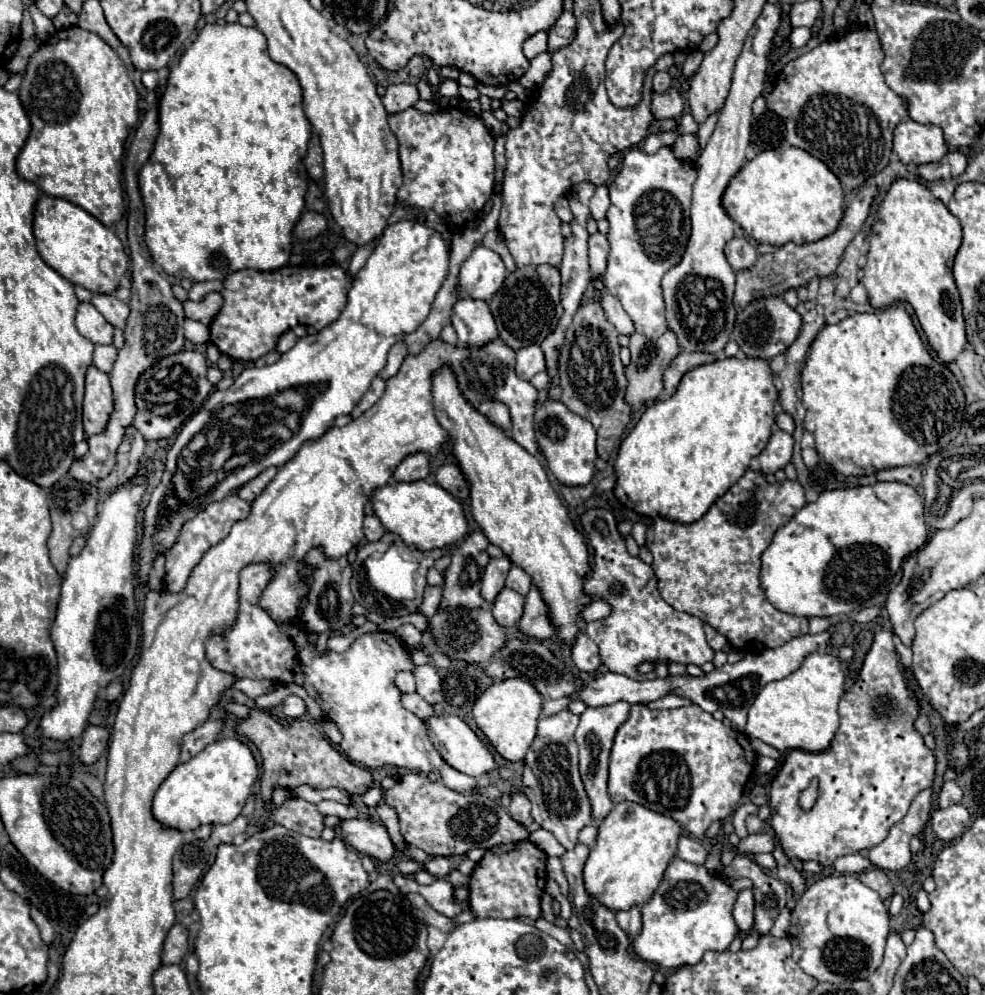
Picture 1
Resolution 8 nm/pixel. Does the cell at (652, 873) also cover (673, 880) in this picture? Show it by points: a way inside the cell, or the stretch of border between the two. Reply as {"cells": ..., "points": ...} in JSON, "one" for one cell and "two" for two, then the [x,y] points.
{"cells":"two","points":[[641,906],[642,903],[647,903],[651,900],[651,896],[657,890],[665,875],[667,866],[676,857]]}

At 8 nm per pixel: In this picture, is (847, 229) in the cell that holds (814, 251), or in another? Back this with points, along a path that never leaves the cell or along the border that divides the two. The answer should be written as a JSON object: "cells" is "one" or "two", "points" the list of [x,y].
{"cells":"one","points":[[834,247]]}

